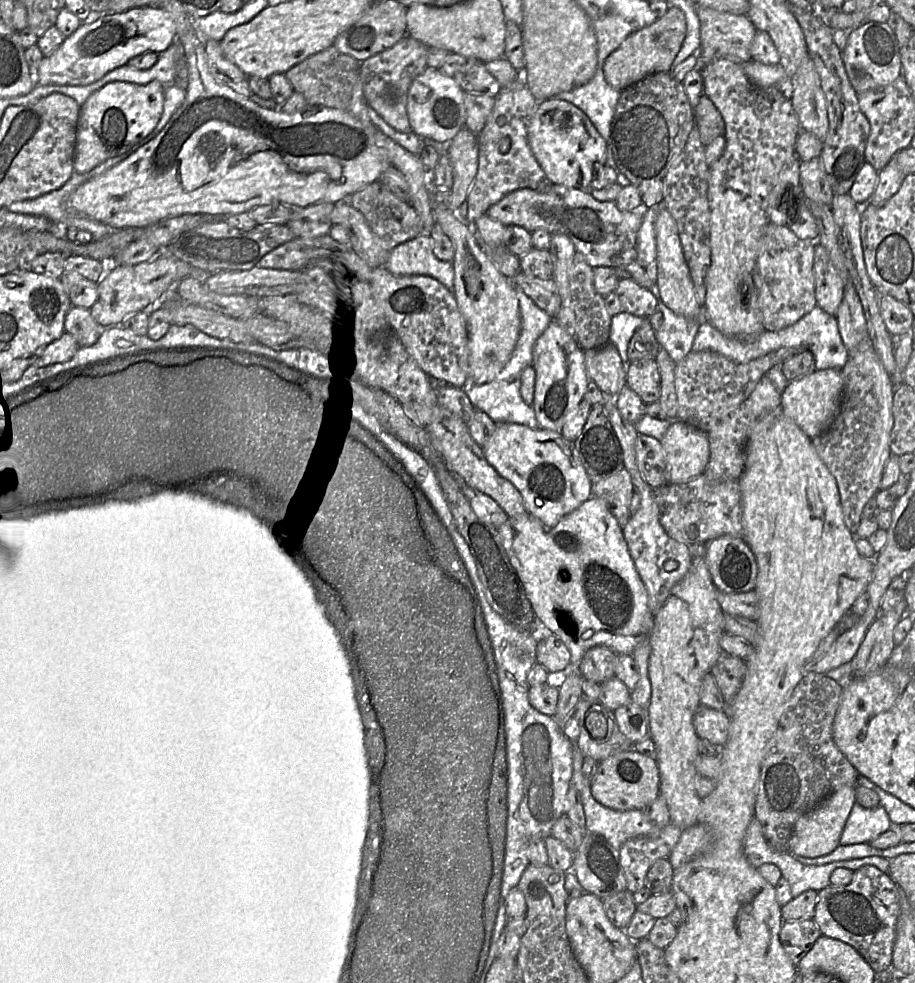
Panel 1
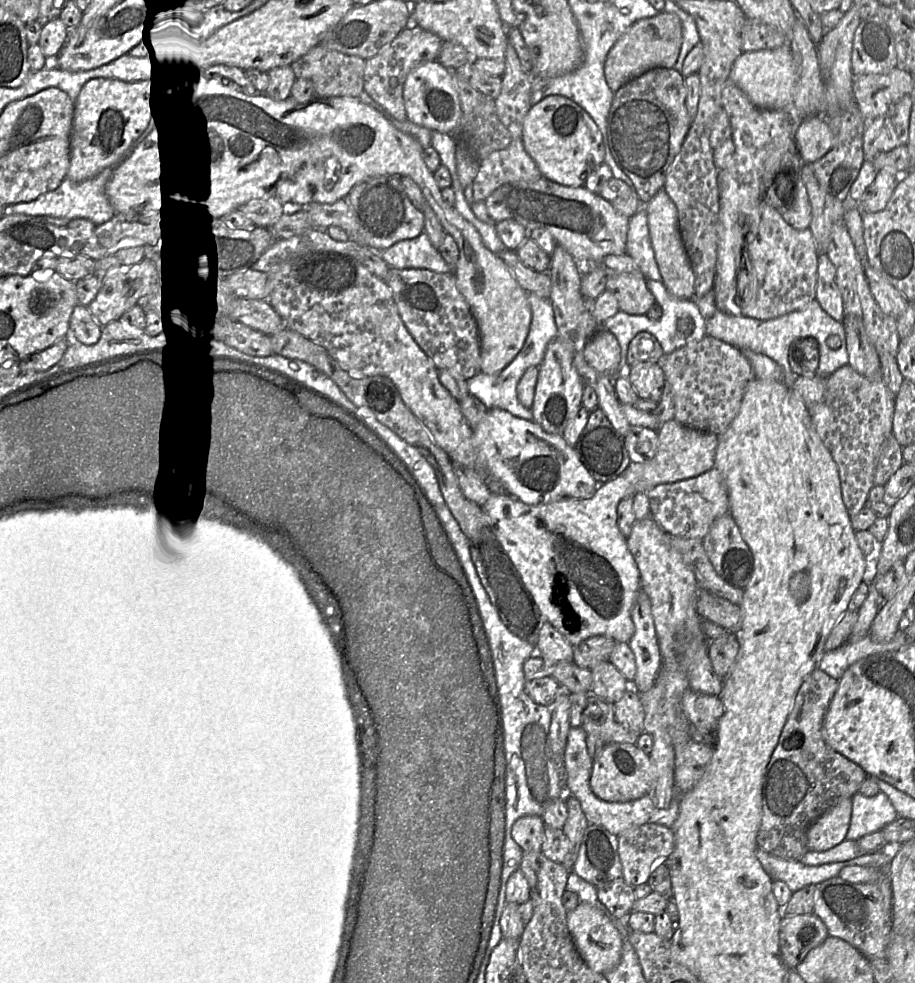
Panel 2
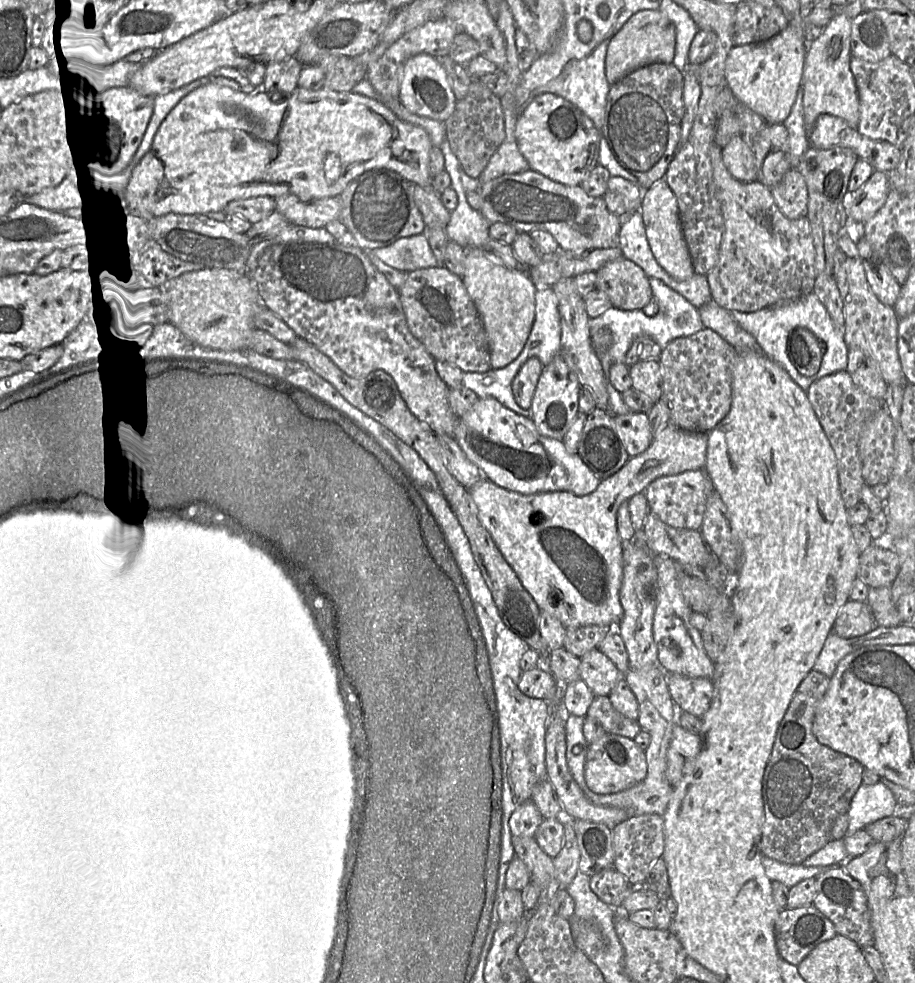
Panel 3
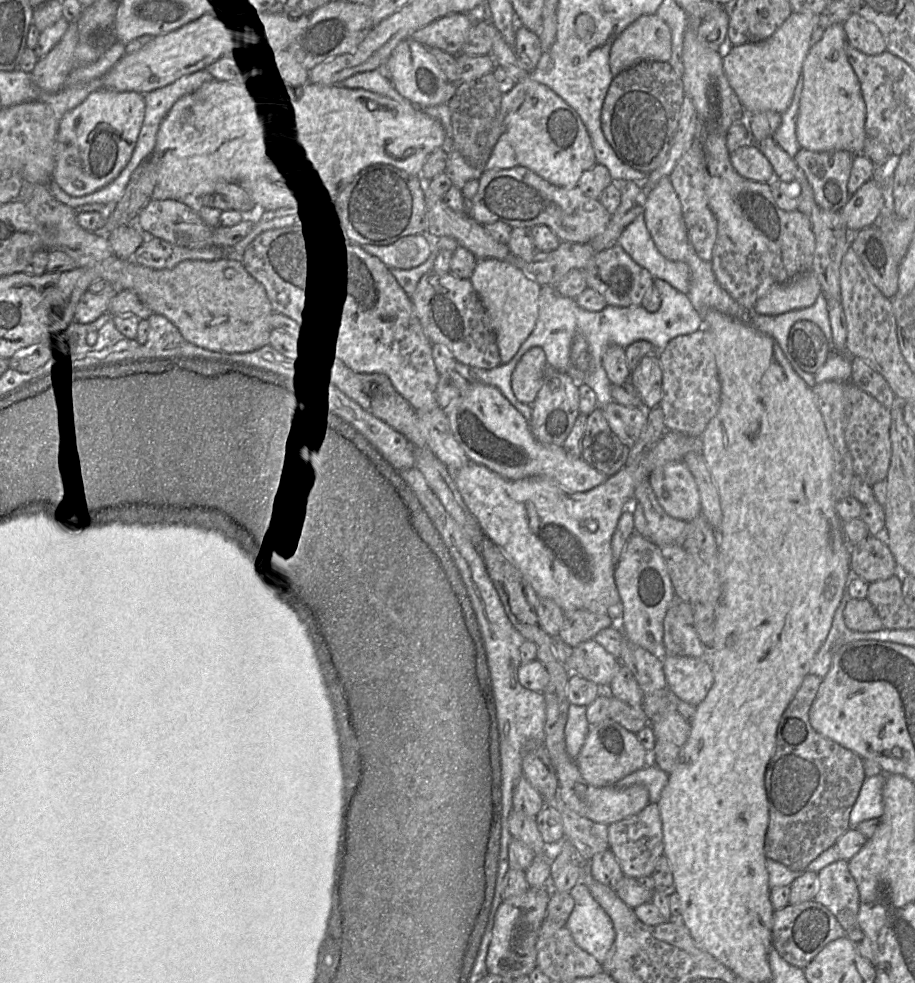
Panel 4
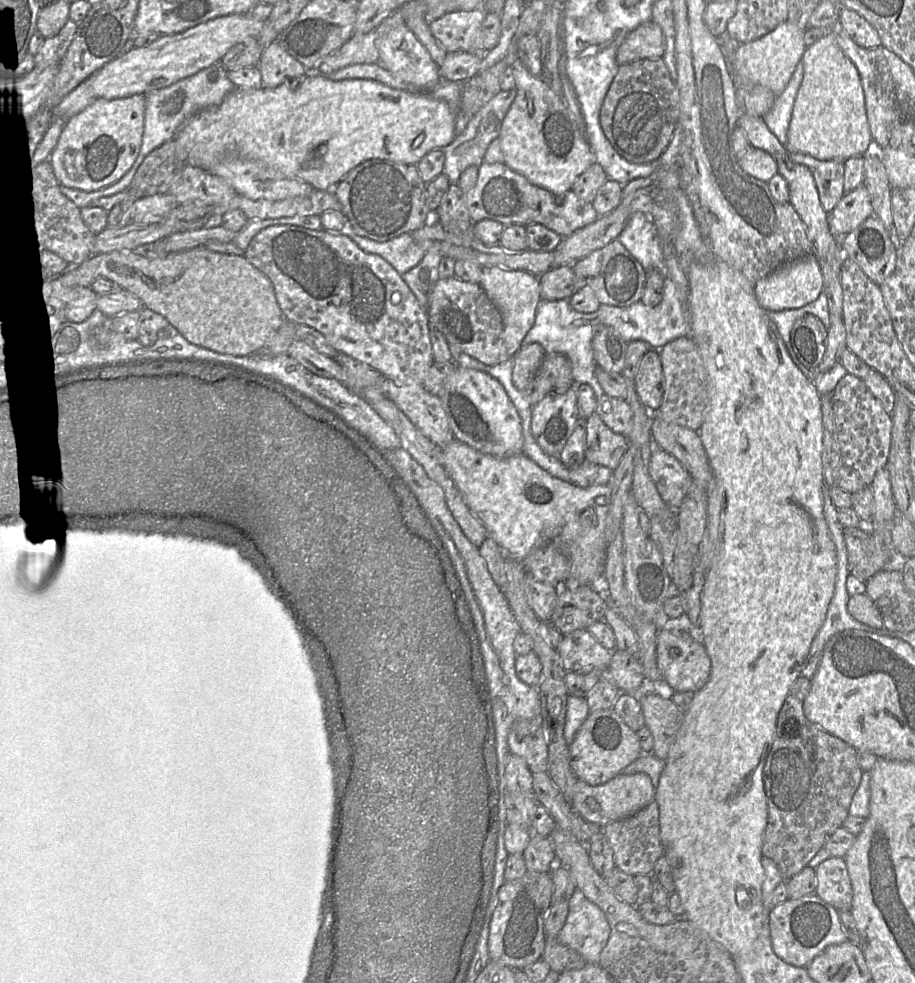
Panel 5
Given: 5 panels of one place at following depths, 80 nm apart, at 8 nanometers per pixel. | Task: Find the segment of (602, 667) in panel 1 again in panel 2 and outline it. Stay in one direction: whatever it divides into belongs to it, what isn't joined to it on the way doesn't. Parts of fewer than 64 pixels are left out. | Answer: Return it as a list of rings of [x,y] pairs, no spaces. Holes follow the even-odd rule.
[[[603,635],[590,637],[573,647],[573,662],[578,667],[592,670],[599,663],[608,661],[615,643]]]

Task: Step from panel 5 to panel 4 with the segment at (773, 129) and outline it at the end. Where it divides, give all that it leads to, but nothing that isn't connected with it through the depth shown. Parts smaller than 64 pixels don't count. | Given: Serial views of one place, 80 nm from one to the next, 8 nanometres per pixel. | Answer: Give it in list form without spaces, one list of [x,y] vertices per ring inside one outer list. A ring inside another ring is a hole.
[[[801,73],[794,90],[792,102],[787,110],[781,114],[781,123],[772,135],[773,139],[791,158],[794,158],[801,149],[796,138],[796,120],[802,88],[803,76]]]

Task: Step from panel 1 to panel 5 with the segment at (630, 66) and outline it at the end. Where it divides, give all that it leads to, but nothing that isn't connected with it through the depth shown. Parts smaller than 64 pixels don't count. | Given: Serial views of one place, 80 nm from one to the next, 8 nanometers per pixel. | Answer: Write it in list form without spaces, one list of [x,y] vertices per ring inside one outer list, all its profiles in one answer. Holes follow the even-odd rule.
[[[653,21],[645,22],[629,32],[616,52],[618,66],[642,59],[662,59],[665,39],[662,29]]]

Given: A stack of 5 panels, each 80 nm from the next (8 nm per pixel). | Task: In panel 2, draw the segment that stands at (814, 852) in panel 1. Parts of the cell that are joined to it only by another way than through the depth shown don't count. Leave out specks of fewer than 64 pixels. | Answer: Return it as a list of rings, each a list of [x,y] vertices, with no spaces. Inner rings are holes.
[[[841,799],[821,815],[807,831],[809,852],[827,851],[845,840],[852,812],[852,799]]]

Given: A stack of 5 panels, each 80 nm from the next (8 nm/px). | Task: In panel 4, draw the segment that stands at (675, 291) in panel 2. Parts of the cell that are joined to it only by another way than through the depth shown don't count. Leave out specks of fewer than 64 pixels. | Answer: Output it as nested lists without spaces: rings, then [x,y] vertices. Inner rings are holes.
[[[668,177],[660,179],[647,193],[643,215],[657,250],[668,260],[685,262],[688,235],[680,202]]]

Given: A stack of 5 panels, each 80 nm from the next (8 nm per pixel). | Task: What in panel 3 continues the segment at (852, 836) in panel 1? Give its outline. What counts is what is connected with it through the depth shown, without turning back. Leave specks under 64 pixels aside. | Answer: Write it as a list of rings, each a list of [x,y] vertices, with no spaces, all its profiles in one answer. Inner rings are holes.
[[[880,780],[874,785],[862,784],[854,795],[848,810],[848,830],[851,836],[867,825],[895,815],[897,801],[889,788]]]

